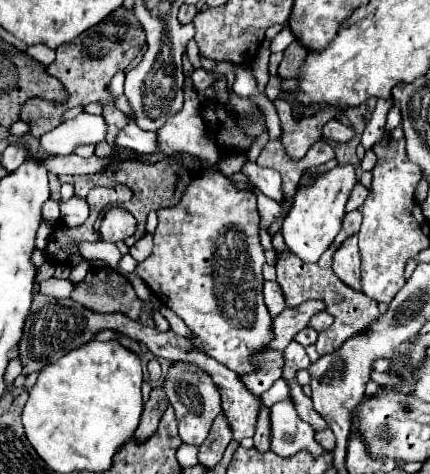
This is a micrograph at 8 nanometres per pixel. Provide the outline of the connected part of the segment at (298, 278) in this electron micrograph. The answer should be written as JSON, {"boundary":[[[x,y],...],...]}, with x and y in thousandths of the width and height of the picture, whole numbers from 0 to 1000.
{"boundary":[[[821,443],[807,449],[798,464],[798,475],[779,504],[779,513],[751,534],[751,542],[719,559],[719,555],[705,555],[691,538],[681,538],[677,525],[658,525],[644,534],[644,597],[653,601],[658,610],[658,622],[665,637],[665,648],[686,650],[702,637],[721,631],[735,631],[756,639],[756,656],[770,660],[779,669],[774,686],[760,694],[760,698],[747,698],[742,703],[742,715],[733,724],[737,732],[737,745],[742,749],[760,749],[770,741],[784,736],[784,728],[793,728],[802,715],[812,715],[816,707],[844,698],[849,690],[858,690],[877,669],[881,669],[881,652],[877,652],[877,639],[858,627],[849,627],[840,614],[826,614],[816,605],[807,605],[793,589],[784,589],[784,580],[774,576],[772,568],[772,542],[779,534],[779,525],[821,492],[835,487],[835,475],[840,475],[840,449],[833,443]]]}

